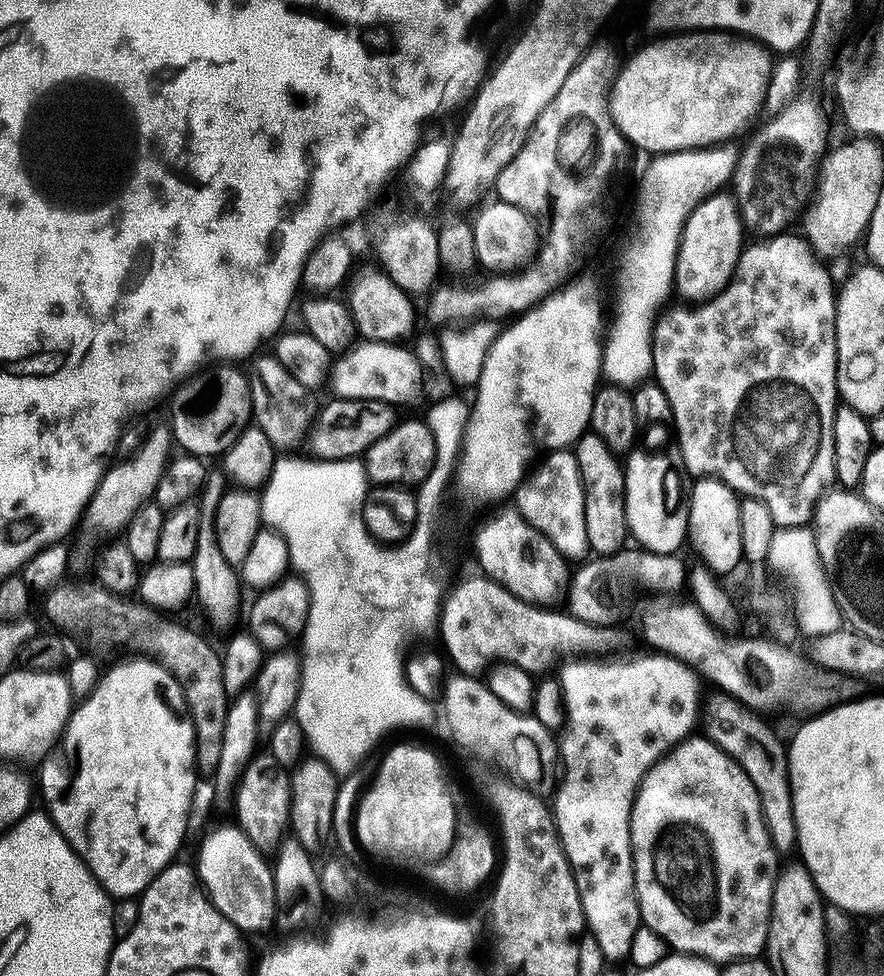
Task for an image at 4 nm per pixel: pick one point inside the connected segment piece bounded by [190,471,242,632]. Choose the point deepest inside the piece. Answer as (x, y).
(217, 584)

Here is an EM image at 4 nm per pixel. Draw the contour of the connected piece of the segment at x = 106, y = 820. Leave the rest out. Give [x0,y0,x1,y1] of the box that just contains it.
[39,658,198,898]

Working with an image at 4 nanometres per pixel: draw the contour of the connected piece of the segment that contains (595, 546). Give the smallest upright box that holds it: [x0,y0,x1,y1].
[574,430,630,557]

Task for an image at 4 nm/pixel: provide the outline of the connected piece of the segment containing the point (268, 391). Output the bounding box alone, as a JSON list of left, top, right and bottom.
[251,354,314,450]

